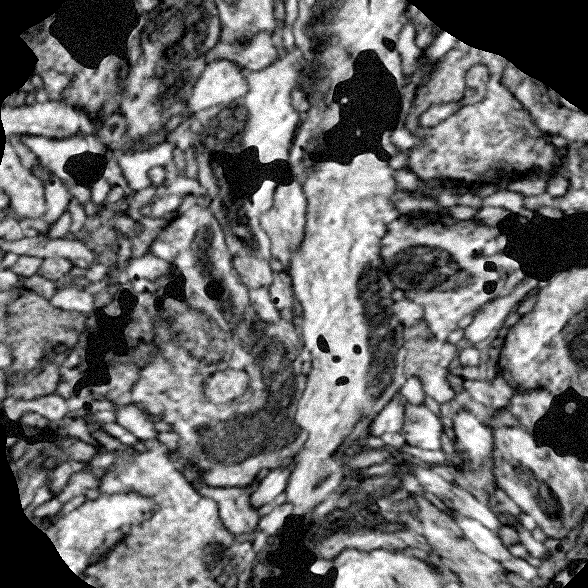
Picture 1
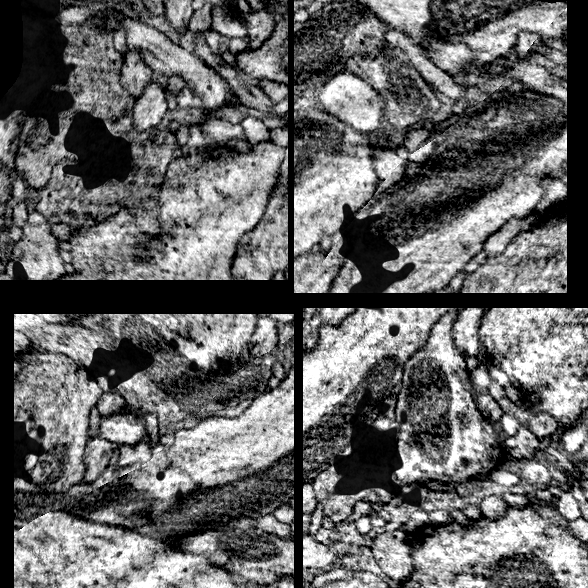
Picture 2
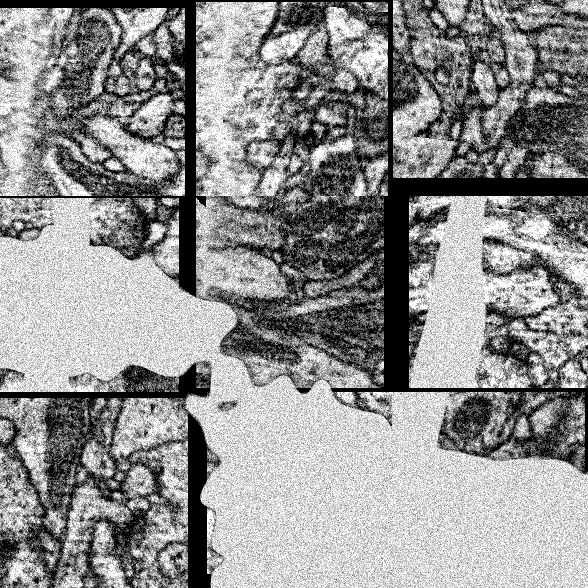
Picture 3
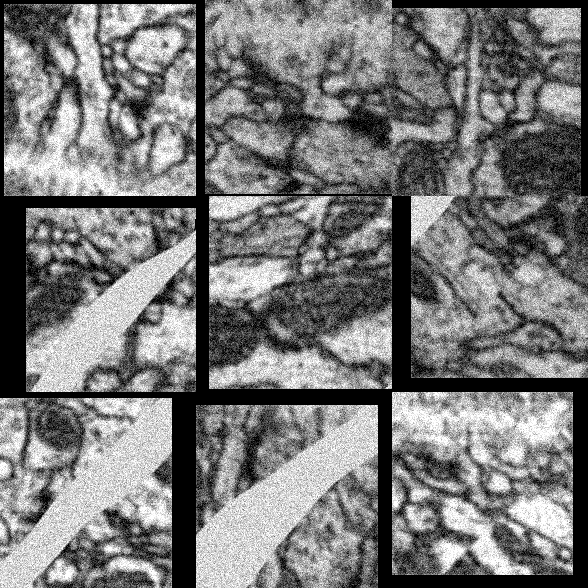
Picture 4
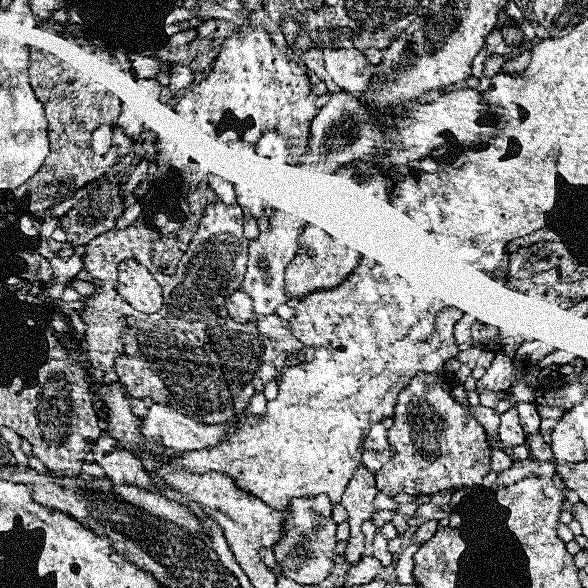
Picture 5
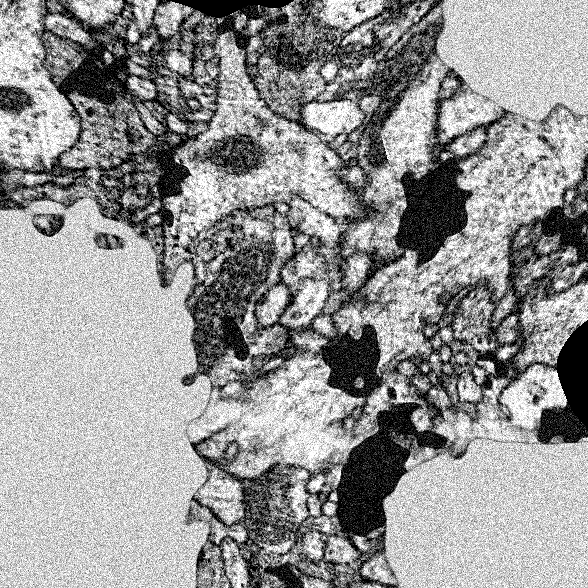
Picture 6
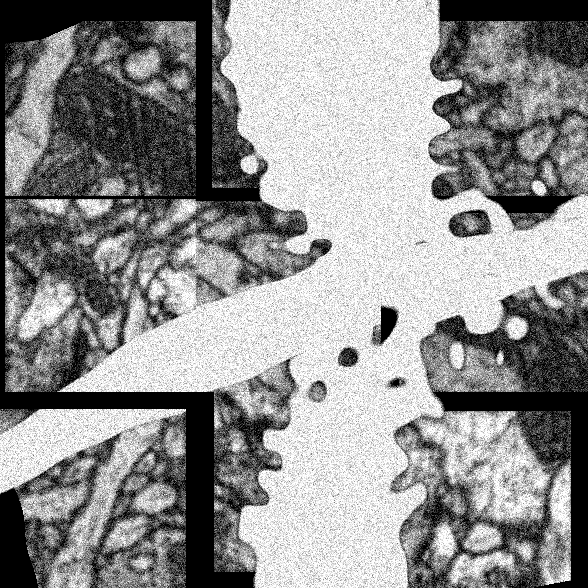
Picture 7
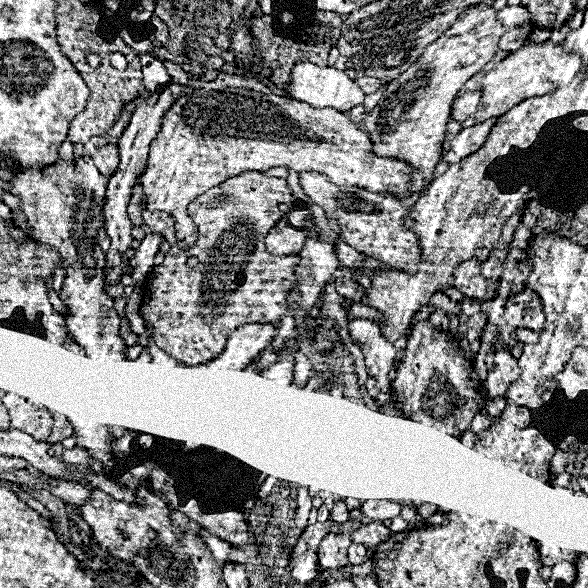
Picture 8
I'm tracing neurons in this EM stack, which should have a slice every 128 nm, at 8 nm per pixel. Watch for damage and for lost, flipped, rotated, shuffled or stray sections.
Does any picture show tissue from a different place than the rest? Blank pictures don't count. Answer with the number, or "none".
none

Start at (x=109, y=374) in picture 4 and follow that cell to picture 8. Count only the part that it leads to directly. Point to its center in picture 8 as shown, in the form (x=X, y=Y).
(x=465, y=106)

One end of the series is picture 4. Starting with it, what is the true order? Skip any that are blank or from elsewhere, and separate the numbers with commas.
4, 3, 8, 6, 5, 1, 2, 7

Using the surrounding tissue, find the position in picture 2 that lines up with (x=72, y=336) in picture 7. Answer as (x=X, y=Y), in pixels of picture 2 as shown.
(x=247, y=25)

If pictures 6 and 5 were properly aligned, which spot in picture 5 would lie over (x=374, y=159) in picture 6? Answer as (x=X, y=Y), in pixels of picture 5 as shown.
(x=360, y=115)

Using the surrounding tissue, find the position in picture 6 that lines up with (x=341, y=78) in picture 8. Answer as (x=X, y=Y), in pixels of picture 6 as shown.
(x=335, y=103)

